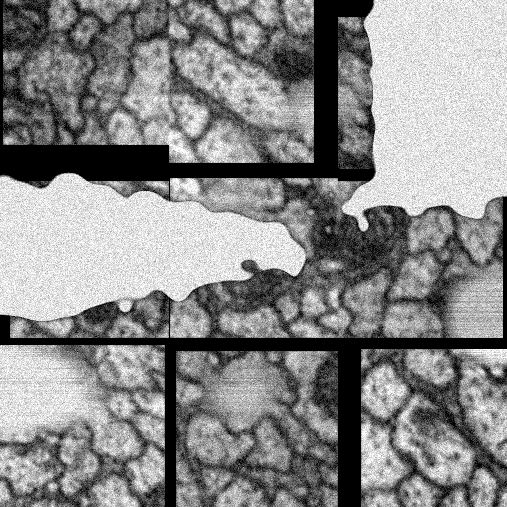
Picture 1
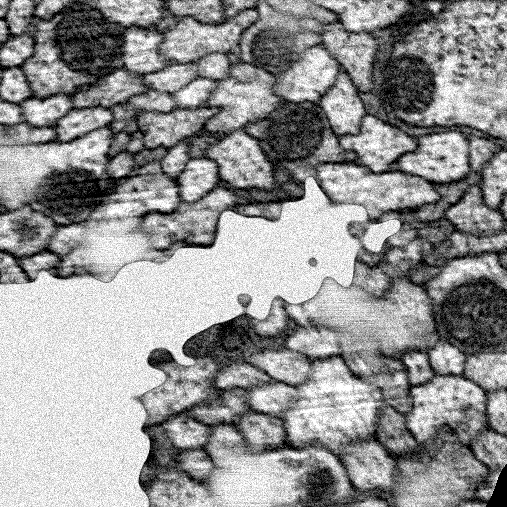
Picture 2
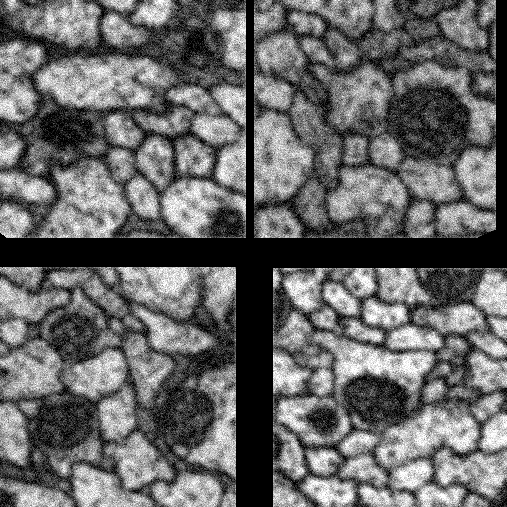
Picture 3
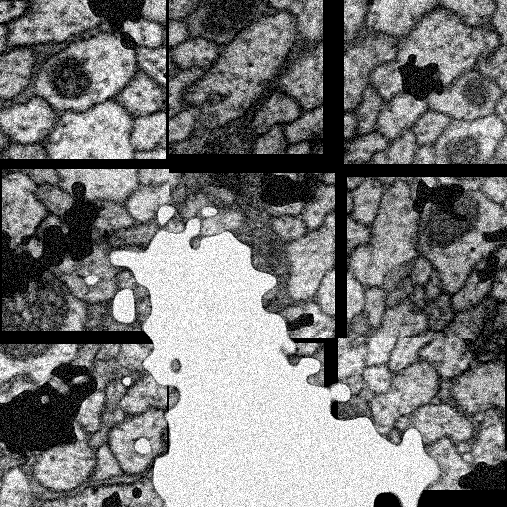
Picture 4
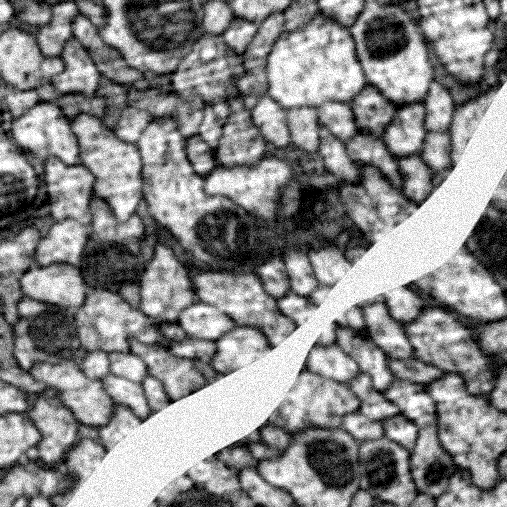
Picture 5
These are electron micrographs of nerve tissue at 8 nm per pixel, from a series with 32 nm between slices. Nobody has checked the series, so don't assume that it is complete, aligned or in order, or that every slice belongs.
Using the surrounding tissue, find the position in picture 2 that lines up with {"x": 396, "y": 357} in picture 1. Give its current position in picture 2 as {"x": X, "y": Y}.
{"x": 386, "y": 492}

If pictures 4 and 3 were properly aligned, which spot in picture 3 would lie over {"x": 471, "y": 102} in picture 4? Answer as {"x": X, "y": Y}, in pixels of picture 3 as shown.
{"x": 280, "y": 445}

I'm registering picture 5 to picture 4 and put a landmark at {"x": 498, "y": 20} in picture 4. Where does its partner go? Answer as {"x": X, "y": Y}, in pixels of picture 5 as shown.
{"x": 506, "y": 489}

